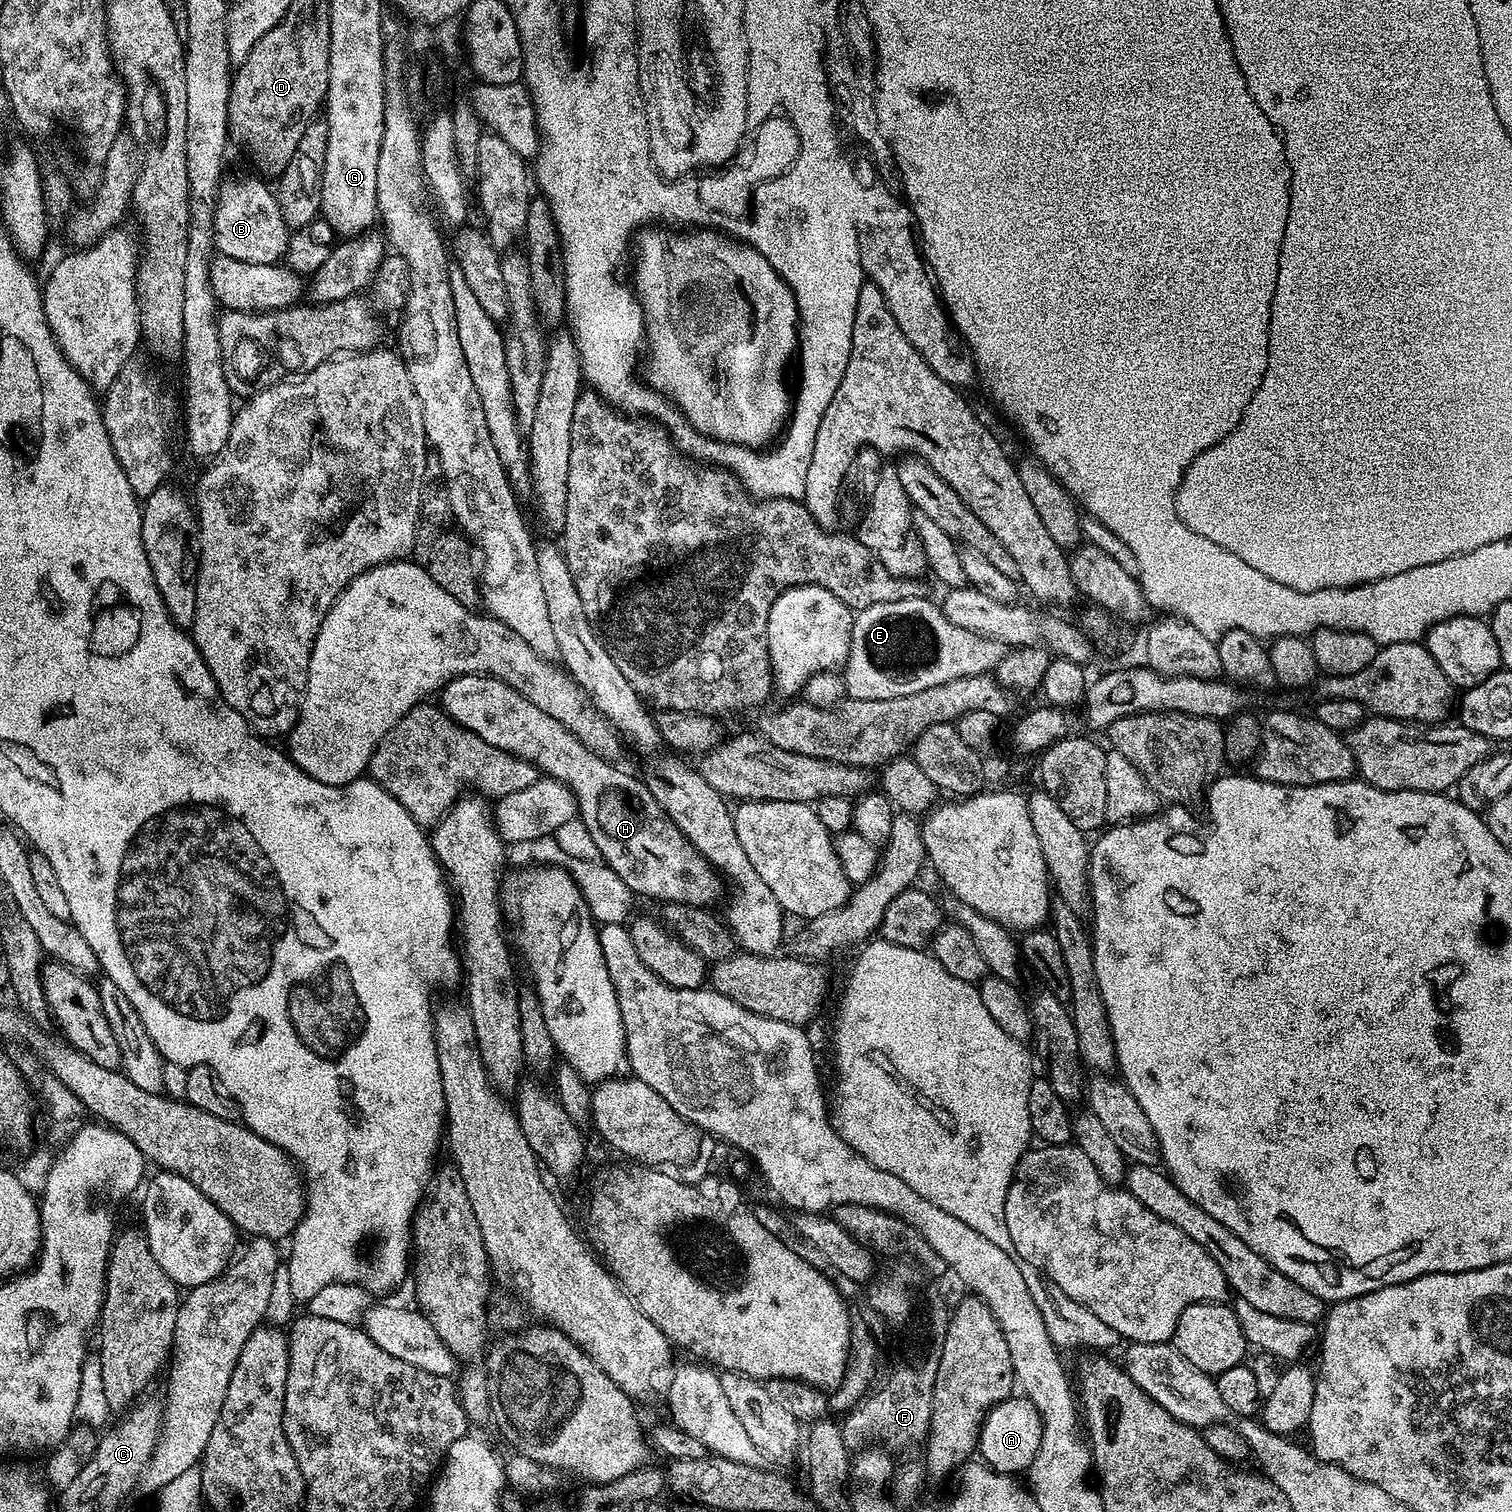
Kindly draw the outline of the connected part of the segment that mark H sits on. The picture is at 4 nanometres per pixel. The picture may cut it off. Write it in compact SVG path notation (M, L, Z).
M456 676L440 689L438 704L454 722L478 734L482 742L490 742L490 746L498 750L506 750L511 756L530 761L545 777L563 783L576 798L578 818L586 826L586 830L590 830L590 838L594 838L599 859L611 867L637 897L649 896L652 900L666 900L669 905L689 904L703 908L712 906L720 895L725 895L726 884L720 873L705 856L694 850L694 846L682 834L682 830L674 826L671 818L664 815L662 806L658 806L654 794L650 794L647 783L641 777L639 780L638 777L623 772L616 768L620 766L603 760L598 754L582 746L582 742L578 742L578 738L574 738L574 734L570 734L570 730L566 730L566 726L558 722L558 718L552 718L545 711L538 710L538 706L522 698L522 694L506 686L506 682L492 676Z

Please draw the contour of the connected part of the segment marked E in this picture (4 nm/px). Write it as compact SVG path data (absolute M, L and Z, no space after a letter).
M923 595L902 598L898 602L878 602L878 606L861 608L852 621L850 654L842 669L847 695L853 700L881 700L902 698L906 694L918 694L918 690L930 690L930 686L942 686L942 682L954 682L963 676L982 676L991 673L1006 655L1005 645L992 637L980 636L956 626L944 613L943 607Z

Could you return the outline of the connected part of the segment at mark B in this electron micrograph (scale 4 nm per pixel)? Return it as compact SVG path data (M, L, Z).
M263 179L232 180L221 183L216 198L216 212L212 215L212 231L214 233L214 248L221 256L238 258L240 262L255 264L277 263L287 253L290 229L282 218L282 210L276 201L276 193L271 187L263 184Z

